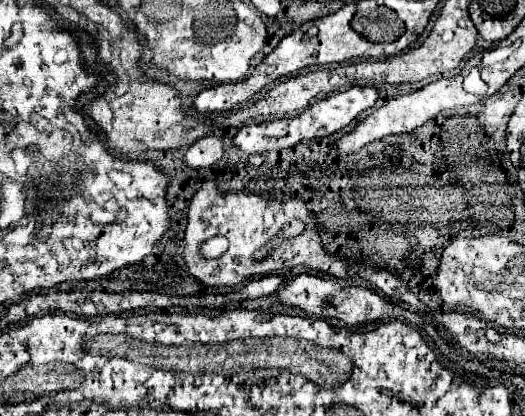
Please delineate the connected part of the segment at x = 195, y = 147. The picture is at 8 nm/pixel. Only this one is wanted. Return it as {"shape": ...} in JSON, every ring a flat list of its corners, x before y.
{"shape":[[206,136,194,142,186,152,186,164,194,168,212,168,224,156,224,142,220,136]]}

